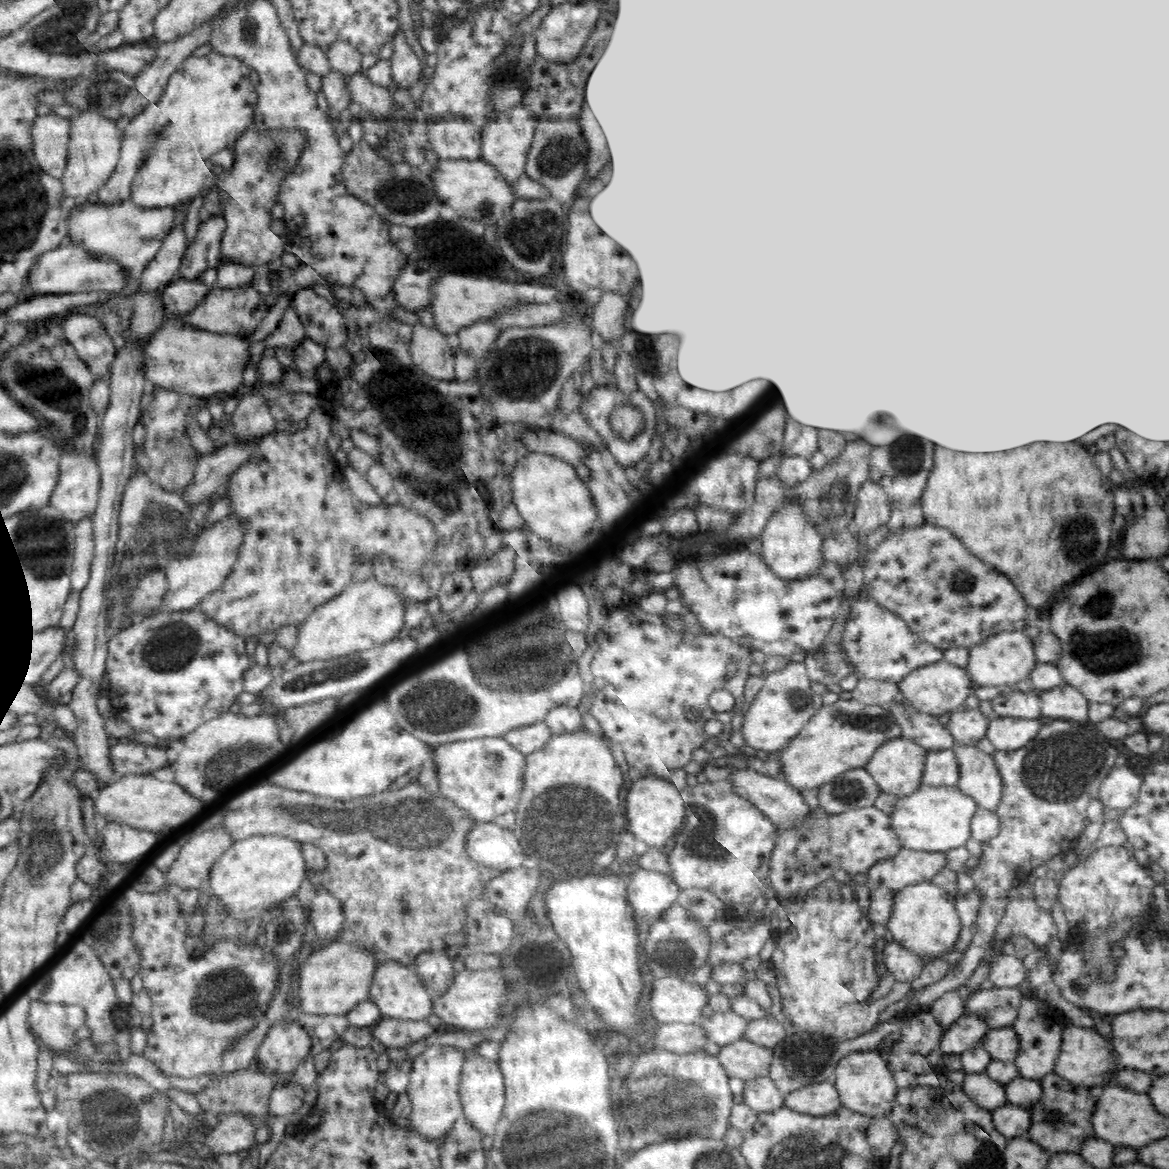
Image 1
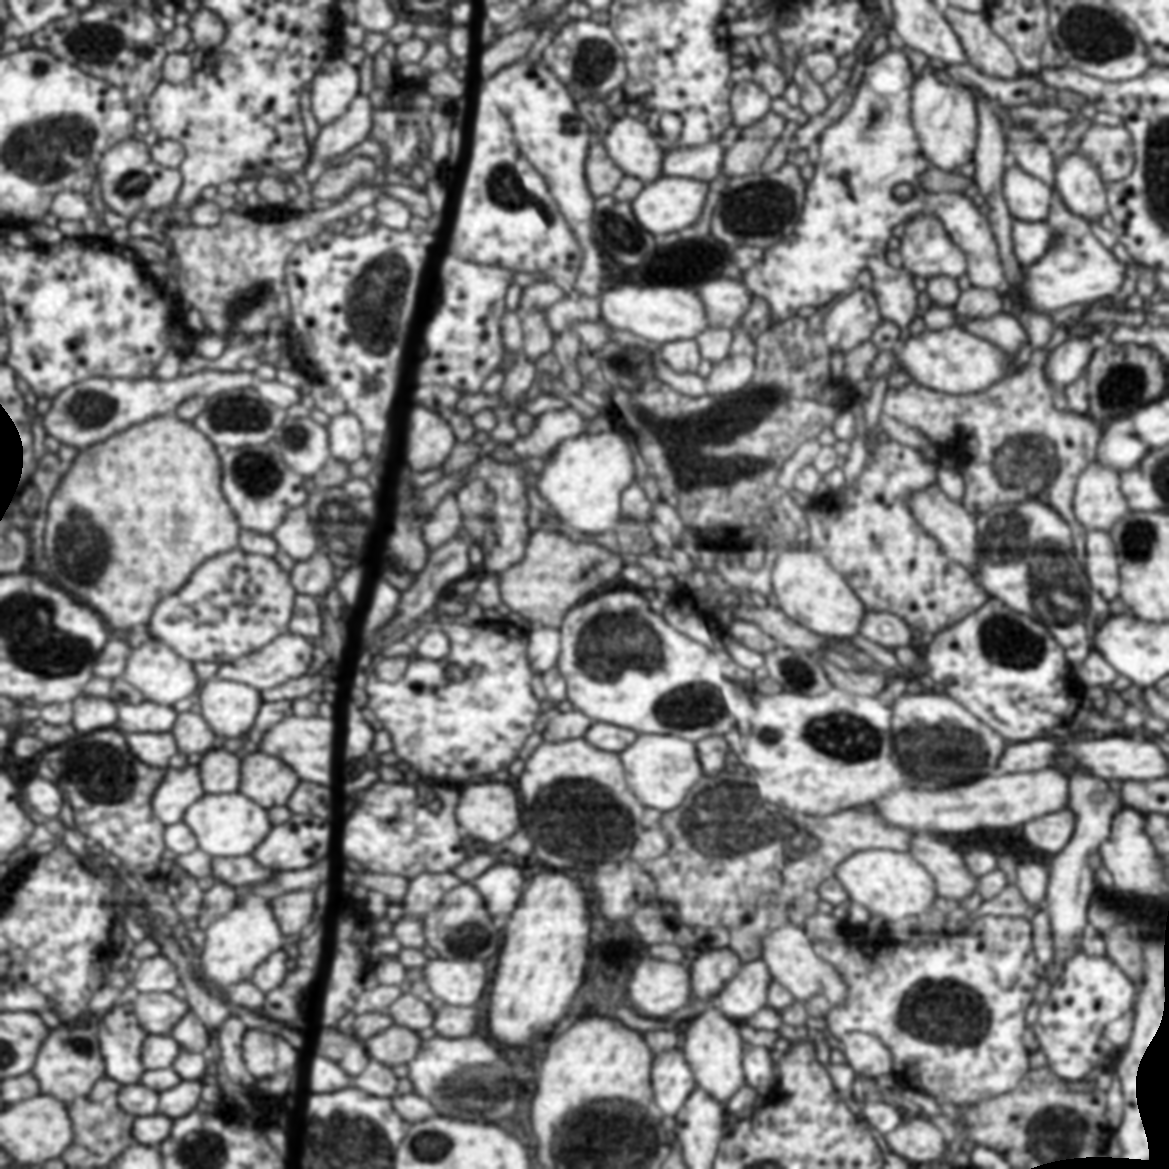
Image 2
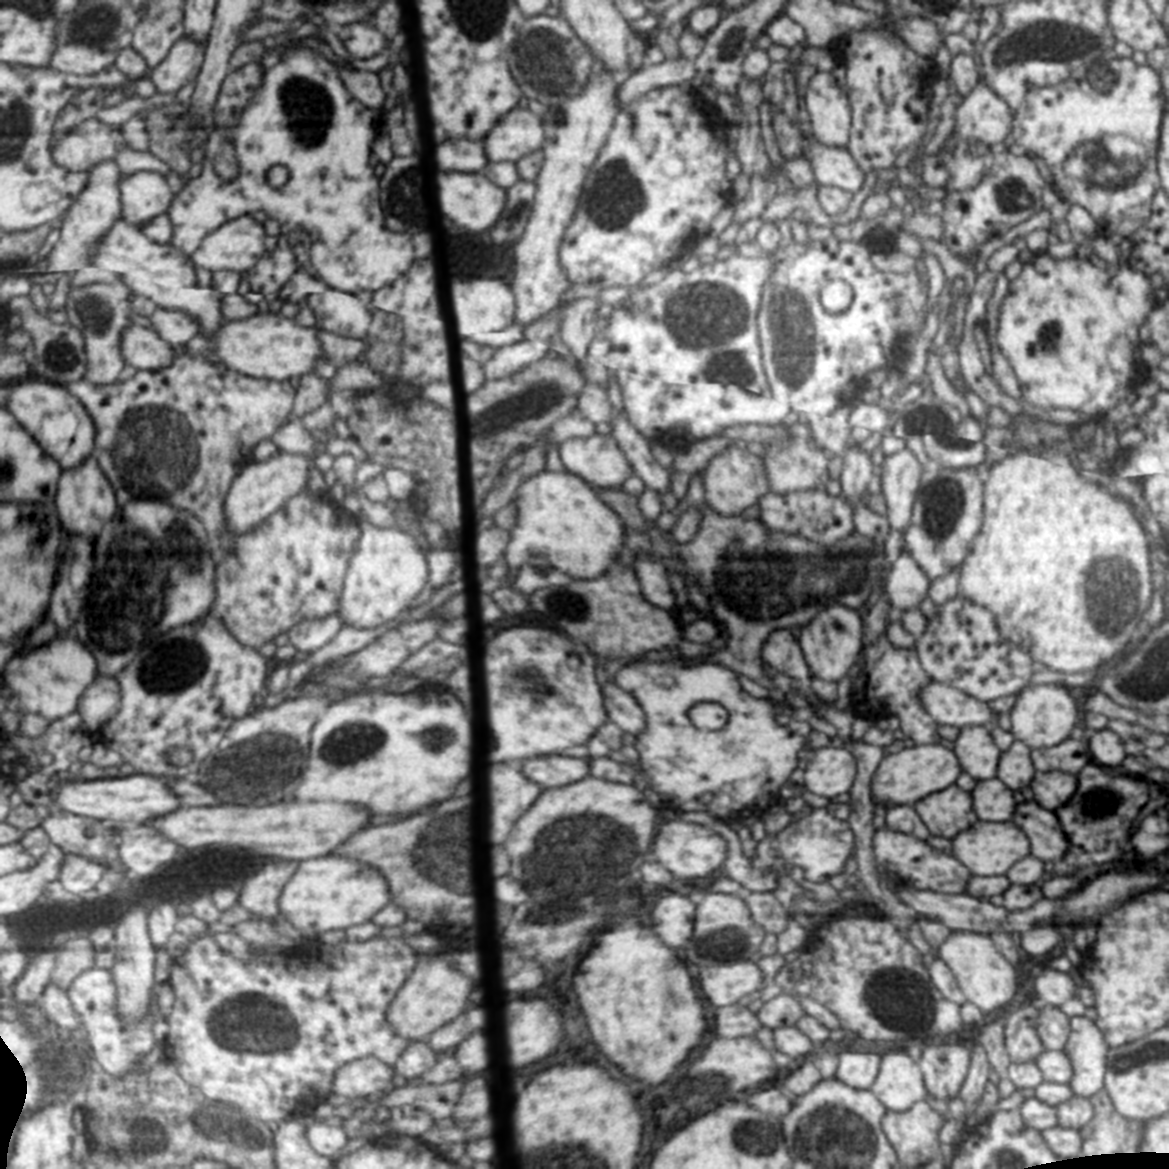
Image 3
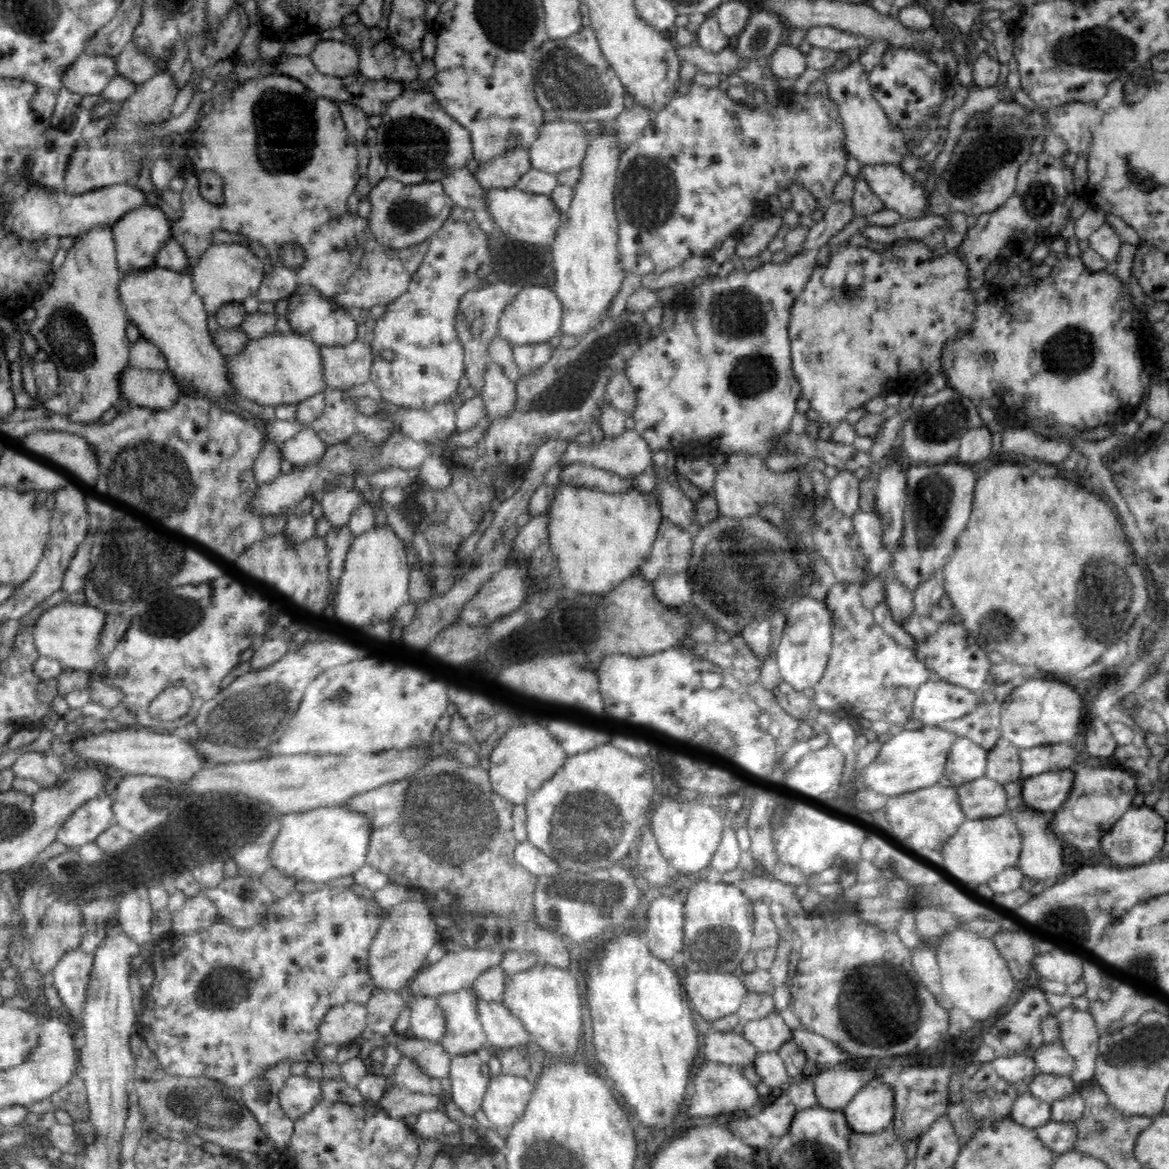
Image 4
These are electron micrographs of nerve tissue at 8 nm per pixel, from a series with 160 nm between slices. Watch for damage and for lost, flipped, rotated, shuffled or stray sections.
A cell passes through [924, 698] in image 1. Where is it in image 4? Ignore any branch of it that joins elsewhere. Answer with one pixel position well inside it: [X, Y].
[967, 762]

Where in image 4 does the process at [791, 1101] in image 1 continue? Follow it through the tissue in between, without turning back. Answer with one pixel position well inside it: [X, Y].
[835, 1089]

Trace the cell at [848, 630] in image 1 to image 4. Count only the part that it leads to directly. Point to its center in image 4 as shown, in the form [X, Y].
[938, 702]

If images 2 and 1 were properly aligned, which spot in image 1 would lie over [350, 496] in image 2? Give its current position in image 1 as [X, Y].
[822, 478]

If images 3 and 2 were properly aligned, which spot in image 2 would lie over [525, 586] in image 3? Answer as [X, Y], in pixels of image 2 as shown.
[609, 556]

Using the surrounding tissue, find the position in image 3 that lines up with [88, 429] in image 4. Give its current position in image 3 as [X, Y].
[104, 398]

